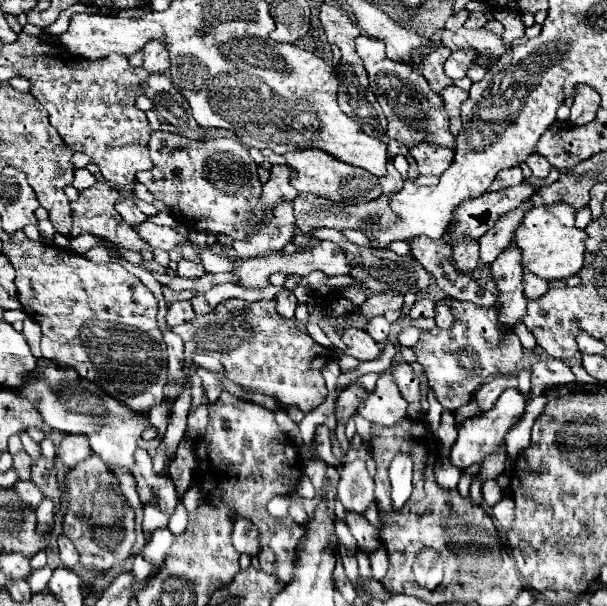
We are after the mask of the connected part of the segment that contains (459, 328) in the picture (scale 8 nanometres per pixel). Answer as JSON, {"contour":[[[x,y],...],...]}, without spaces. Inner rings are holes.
{"contour":[[[446,300],[452,306],[455,322],[450,330],[432,328],[420,334],[418,344],[412,348],[416,352],[416,360],[424,366],[428,382],[436,392],[438,402],[454,412],[470,400],[470,394],[480,388],[490,376],[512,374],[522,360],[522,344],[516,332],[506,332],[506,336],[498,334],[498,314],[494,308],[478,308],[470,302]]]}

